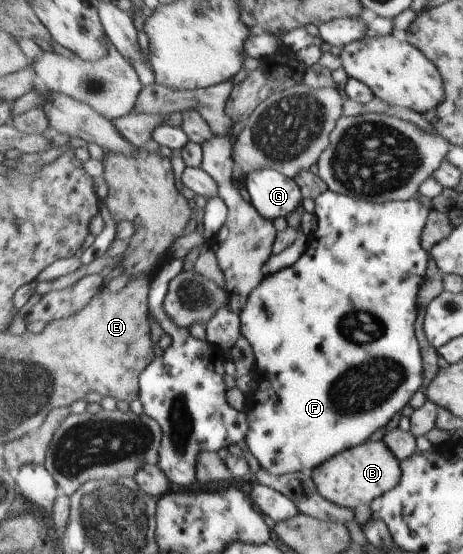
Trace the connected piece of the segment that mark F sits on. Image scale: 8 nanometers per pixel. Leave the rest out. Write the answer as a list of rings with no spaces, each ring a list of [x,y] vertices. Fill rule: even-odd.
[[[332,190],[315,199],[314,214],[318,221],[318,229],[309,236],[309,245],[305,254],[291,267],[286,267],[264,279],[264,282],[251,294],[248,306],[241,312],[243,336],[254,348],[256,365],[264,376],[260,378],[254,396],[248,398],[252,402],[246,409],[249,412],[251,432],[245,444],[250,448],[250,452],[256,455],[263,468],[276,476],[292,473],[307,476],[345,450],[370,441],[380,428],[386,428],[410,404],[410,400],[426,384],[425,358],[417,324],[422,307],[420,294],[423,293],[424,283],[428,280],[428,269],[431,265],[431,251],[423,245],[423,234],[431,217],[430,208],[426,208],[416,199],[379,203]],[[354,312],[372,312],[378,318],[346,318],[348,314],[354,314]]]

